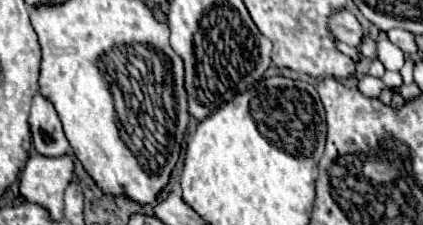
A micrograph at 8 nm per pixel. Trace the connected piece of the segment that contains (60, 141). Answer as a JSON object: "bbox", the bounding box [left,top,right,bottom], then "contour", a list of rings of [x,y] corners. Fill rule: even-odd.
{"bbox":[29,92,71,156],"contour":[[[39,92],[33,96],[29,126],[33,134],[33,146],[43,156],[63,156],[71,150],[69,140],[61,128],[61,120],[53,104]]]}

